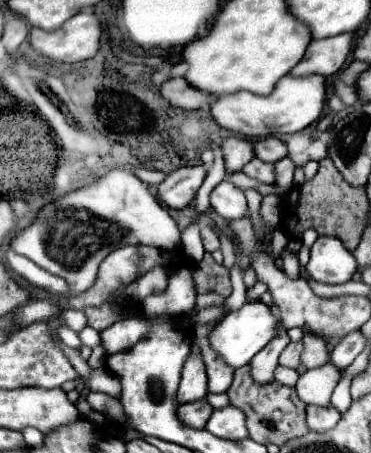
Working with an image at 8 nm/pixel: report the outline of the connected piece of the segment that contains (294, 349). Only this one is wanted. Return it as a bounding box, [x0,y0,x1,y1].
[280,340,306,374]

